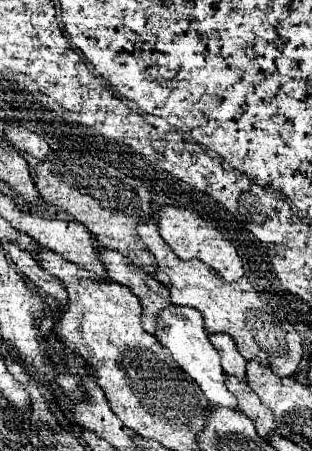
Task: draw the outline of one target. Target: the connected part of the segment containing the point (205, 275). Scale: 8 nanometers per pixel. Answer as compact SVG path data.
M144 222L138 224L138 236L144 240L144 244L156 252L156 278L158 282L162 282L164 286L170 288L170 300L176 306L192 306L196 310L202 312L204 316L204 324L206 330L210 334L214 332L226 332L232 338L240 336L240 322L270 322L270 320L278 320L274 318L274 310L262 302L262 298L258 296L258 292L252 288L250 280L246 276L242 276L238 282L224 282L210 266L206 266L200 260L178 260L178 256L166 246L166 242L160 238L158 234L158 226L156 222Z

